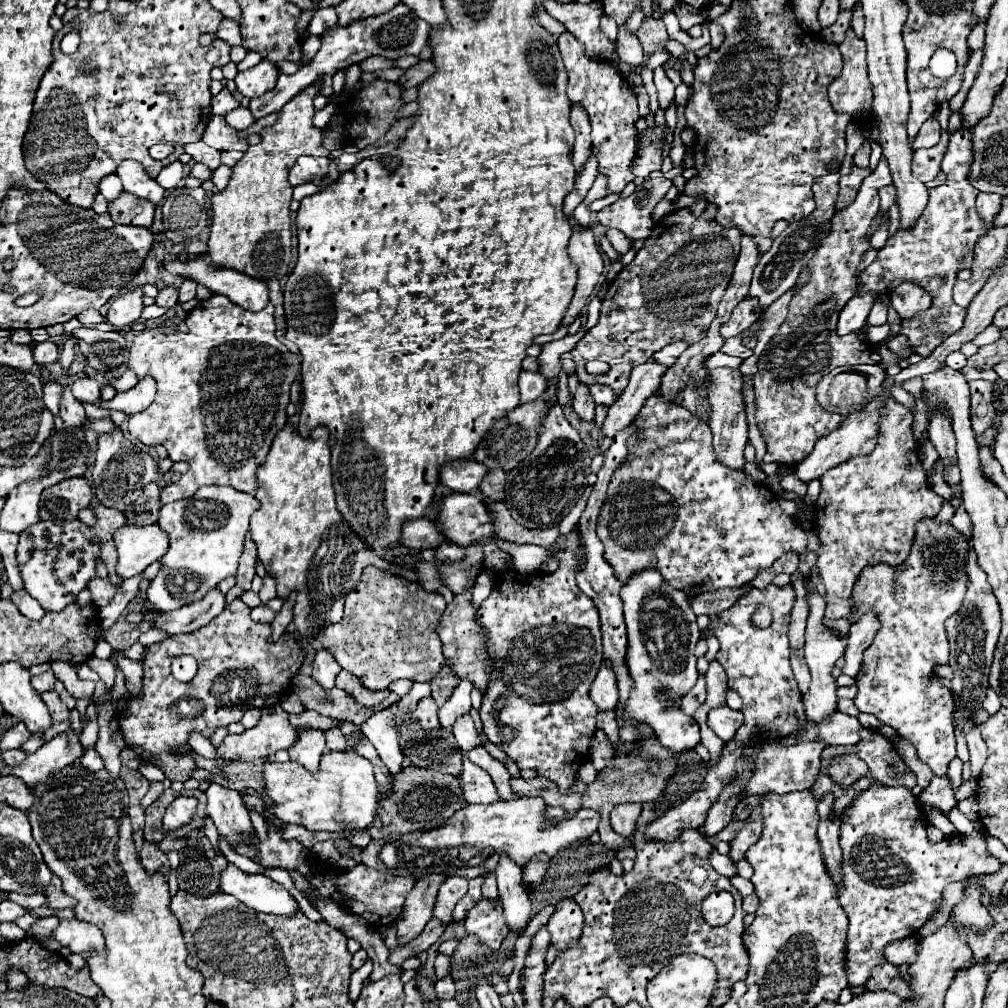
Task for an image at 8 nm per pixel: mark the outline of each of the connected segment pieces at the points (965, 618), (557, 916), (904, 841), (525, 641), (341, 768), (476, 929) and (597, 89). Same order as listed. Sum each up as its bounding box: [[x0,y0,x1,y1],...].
[[946,504,1000,734],[546,898,584,952],[838,784,1002,986],[478,530,602,792],[264,750,380,848],[464,898,510,952],[558,32,640,194]]

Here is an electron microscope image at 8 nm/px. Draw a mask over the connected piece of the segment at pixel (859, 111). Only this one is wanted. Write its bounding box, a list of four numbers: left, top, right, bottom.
[828,28,872,116]

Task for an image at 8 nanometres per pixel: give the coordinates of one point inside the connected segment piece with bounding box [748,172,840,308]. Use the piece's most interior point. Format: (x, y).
(777, 270)

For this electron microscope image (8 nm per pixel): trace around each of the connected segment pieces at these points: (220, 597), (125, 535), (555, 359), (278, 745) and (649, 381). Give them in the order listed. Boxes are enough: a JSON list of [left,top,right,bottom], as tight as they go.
[[154,588,224,636],[114,526,168,580],[538,326,586,408],[216,704,296,762],[602,360,668,438]]

